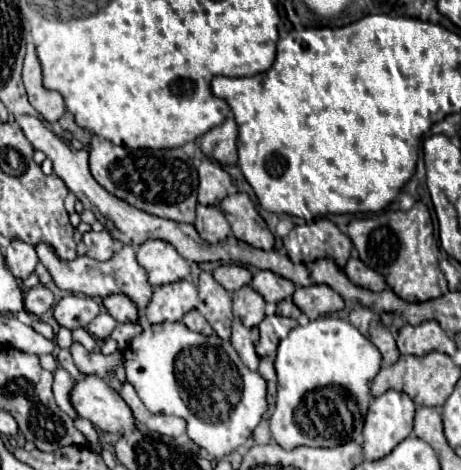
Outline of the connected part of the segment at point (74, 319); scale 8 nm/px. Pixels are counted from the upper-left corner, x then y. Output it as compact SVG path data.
M68 295L54 307L54 317L62 327L88 327L100 313L100 305L86 295Z

